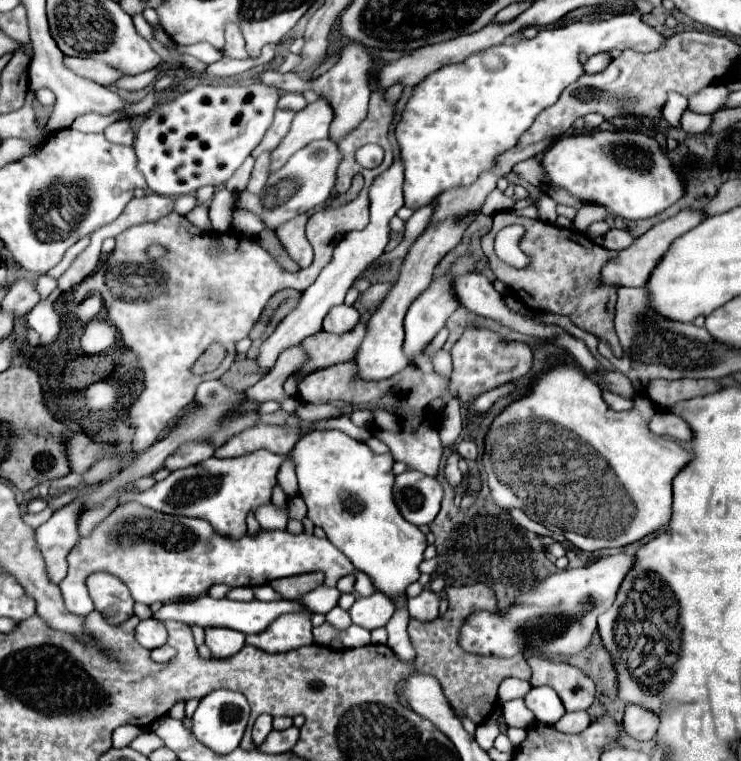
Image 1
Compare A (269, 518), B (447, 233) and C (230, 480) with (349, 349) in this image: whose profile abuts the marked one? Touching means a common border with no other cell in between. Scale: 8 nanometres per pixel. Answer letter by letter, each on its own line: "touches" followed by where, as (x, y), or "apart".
A: apart
B: touches (362, 342)
C: apart

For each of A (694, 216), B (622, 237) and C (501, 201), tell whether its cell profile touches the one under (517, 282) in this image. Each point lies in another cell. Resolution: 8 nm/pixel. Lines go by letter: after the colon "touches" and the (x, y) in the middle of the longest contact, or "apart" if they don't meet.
A: touches (600, 272)
B: touches (609, 249)
C: touches (502, 211)

